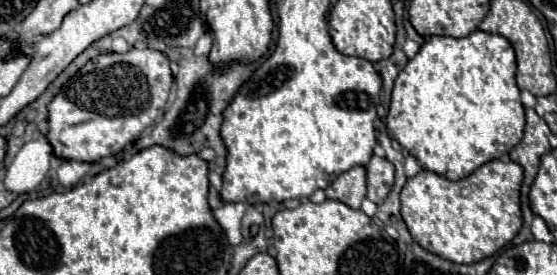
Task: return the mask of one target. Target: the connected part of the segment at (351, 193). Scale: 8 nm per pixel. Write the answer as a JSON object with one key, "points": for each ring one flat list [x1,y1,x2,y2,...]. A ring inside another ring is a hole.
{"points":[[358,165,344,171,332,185,326,187,326,197,358,209,362,199,366,197,366,169]]}

